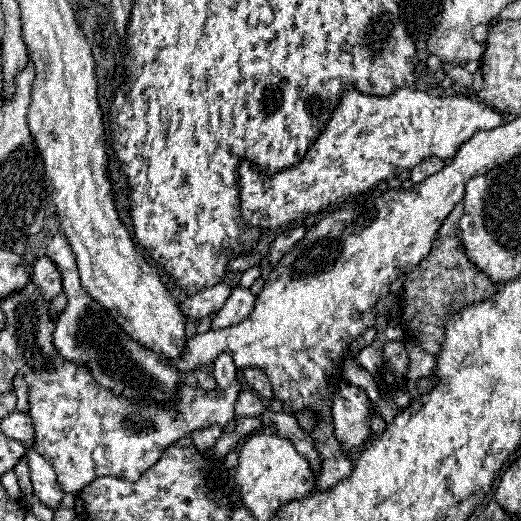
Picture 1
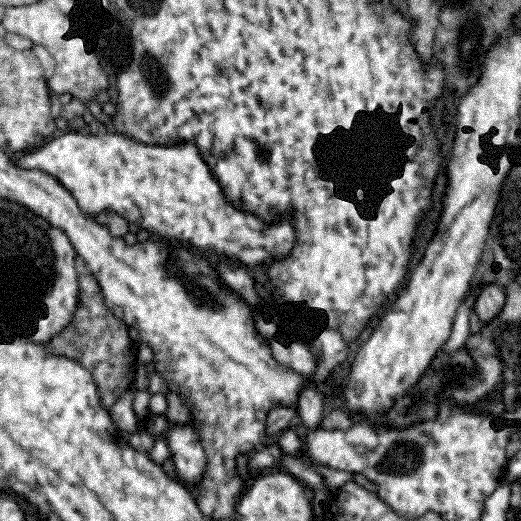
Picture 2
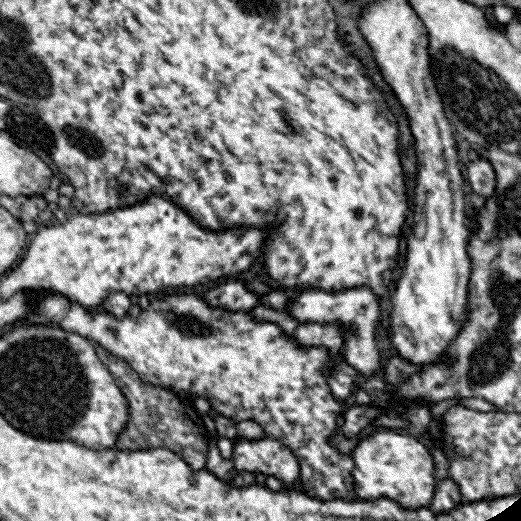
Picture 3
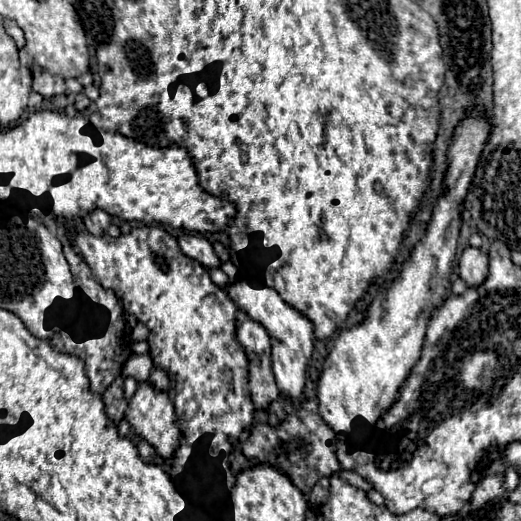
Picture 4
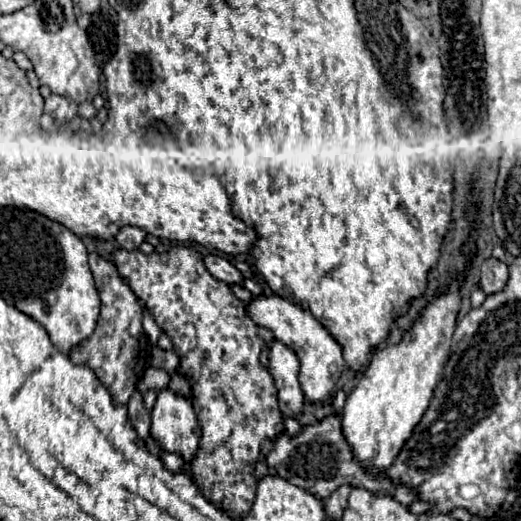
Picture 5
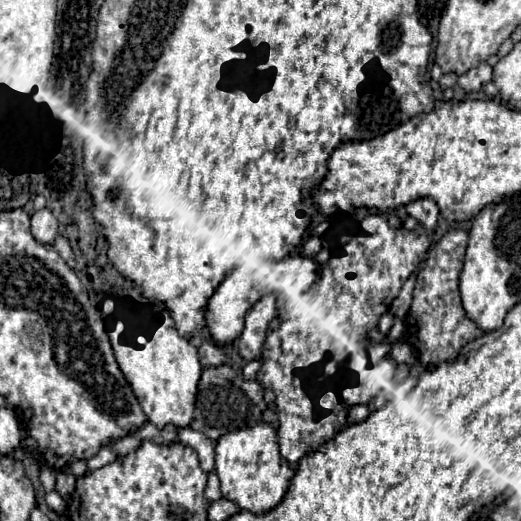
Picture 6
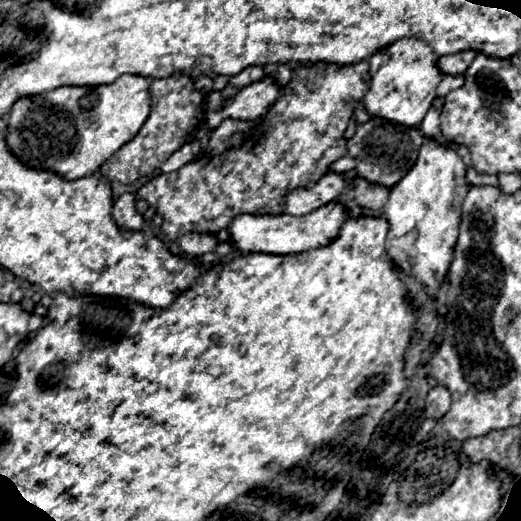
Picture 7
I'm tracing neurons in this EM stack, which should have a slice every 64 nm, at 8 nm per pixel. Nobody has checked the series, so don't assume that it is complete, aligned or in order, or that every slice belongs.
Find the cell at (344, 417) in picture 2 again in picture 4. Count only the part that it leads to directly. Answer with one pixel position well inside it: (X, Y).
(306, 449)

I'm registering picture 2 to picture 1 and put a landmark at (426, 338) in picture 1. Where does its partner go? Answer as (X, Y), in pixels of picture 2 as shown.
(109, 391)

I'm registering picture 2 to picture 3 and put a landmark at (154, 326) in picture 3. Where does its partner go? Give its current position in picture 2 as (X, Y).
(146, 263)

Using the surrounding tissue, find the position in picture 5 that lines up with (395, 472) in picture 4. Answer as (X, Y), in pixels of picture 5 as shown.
(422, 479)

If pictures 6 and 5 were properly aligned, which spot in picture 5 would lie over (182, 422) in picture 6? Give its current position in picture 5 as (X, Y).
(358, 473)

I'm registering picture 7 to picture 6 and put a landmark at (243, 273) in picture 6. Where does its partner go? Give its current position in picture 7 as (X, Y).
(304, 245)

